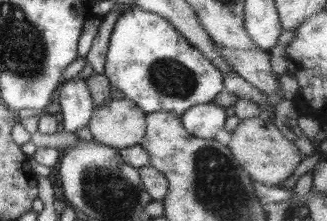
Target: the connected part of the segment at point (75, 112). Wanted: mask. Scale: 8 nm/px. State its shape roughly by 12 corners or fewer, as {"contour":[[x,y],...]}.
{"contour":[[79,75],[61,85],[63,129],[87,127],[96,107]]}

